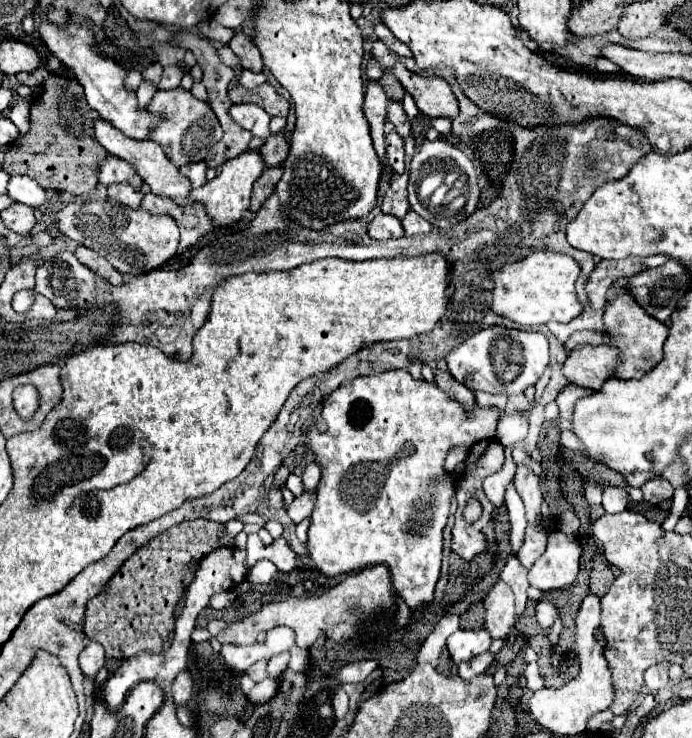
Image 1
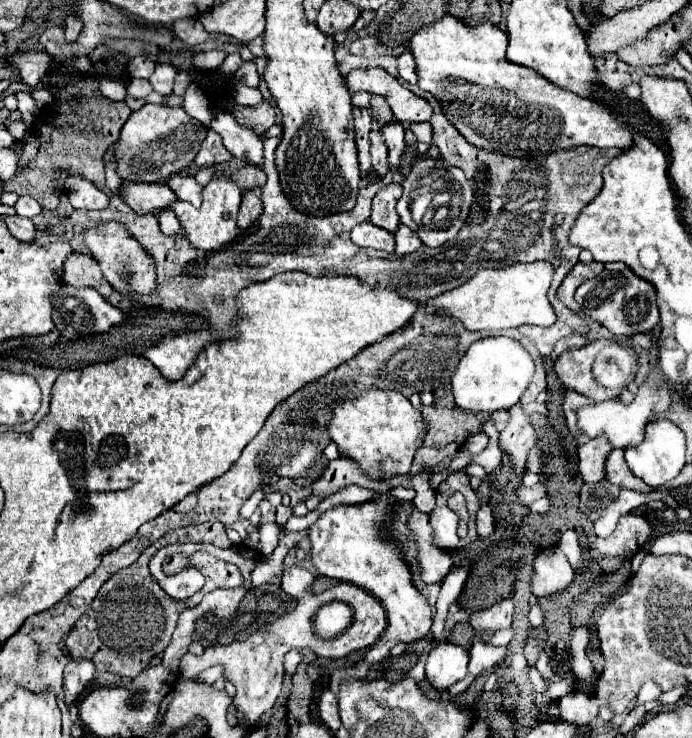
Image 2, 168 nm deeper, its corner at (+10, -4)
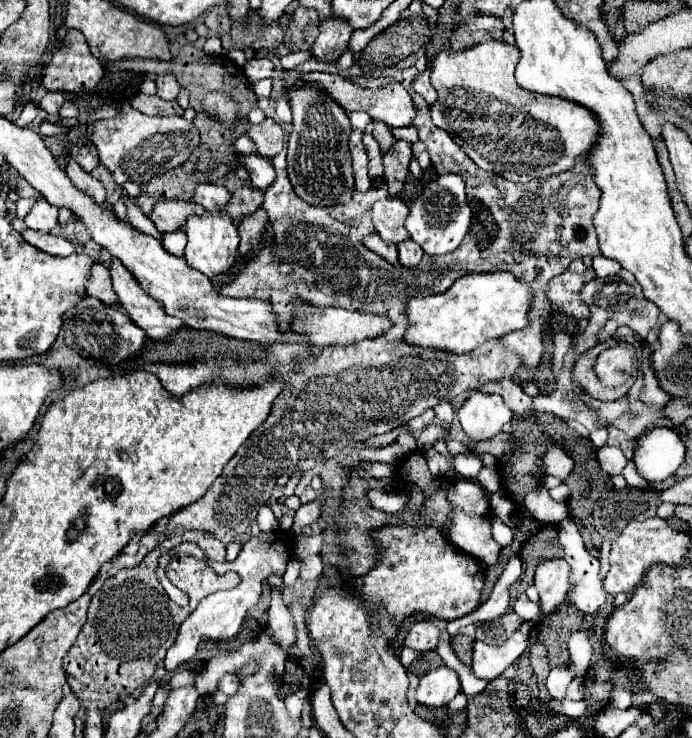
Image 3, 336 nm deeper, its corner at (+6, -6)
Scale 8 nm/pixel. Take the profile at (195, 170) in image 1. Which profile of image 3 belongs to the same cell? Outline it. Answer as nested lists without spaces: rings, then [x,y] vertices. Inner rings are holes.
[[[204,182],[204,184],[198,184],[194,188],[194,194],[192,194],[192,200],[200,206],[204,206],[206,210],[214,210],[216,206],[226,206],[230,198],[230,192],[224,188],[224,186],[218,186],[218,184],[210,184],[210,182]]]

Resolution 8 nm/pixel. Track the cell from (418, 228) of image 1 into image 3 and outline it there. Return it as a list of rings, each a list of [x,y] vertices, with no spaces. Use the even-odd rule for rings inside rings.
[[[412,238],[398,244],[398,258],[402,266],[416,266],[422,260],[422,254],[424,250]]]

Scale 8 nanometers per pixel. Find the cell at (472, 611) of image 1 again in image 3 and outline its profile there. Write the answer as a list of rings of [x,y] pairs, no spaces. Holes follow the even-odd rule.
[[[454,636],[452,638],[452,648],[454,648],[454,652],[456,652],[456,656],[466,664],[466,666],[470,666],[472,664],[472,644],[474,644],[474,640],[470,638],[470,636]]]

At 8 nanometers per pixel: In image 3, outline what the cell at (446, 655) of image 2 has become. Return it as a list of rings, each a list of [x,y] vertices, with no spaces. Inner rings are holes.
[[[446,664],[424,674],[416,690],[416,700],[424,706],[446,706],[460,692],[458,672]]]

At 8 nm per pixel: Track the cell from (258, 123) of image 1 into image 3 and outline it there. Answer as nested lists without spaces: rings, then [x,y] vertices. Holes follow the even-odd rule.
[[[240,154],[240,160],[242,160],[242,166],[250,174],[252,186],[266,190],[274,182],[276,174],[274,174],[274,166],[270,158],[264,158],[260,154]]]

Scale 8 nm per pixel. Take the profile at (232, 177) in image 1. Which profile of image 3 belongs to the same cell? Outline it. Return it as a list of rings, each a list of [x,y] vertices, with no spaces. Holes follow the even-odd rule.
[[[220,208],[214,212],[204,212],[202,216],[188,216],[186,226],[184,226],[186,234],[188,234],[188,244],[186,244],[186,254],[184,260],[200,270],[202,274],[206,274],[208,278],[216,276],[216,274],[224,274],[228,272],[228,268],[234,264],[234,256],[240,244],[240,236],[236,232],[236,224],[234,220]]]

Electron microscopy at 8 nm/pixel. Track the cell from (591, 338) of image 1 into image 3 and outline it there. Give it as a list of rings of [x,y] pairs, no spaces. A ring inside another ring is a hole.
[[[556,334],[554,336],[554,356],[552,356],[552,364],[554,364],[554,372],[558,374],[558,362],[564,362],[564,356],[568,354],[568,350],[572,348],[572,336],[568,334]]]

